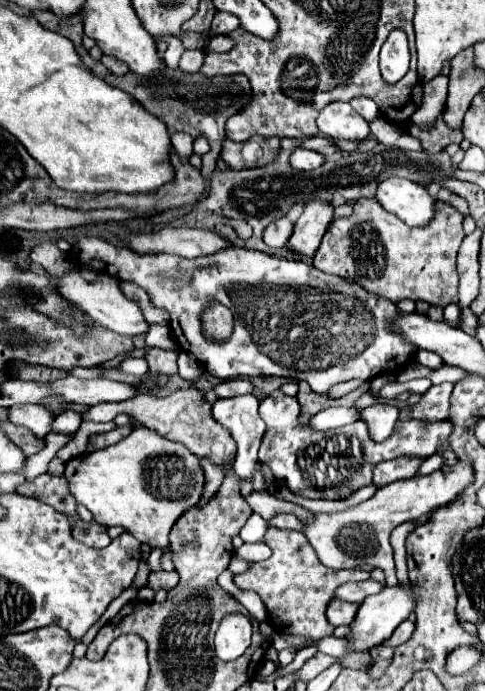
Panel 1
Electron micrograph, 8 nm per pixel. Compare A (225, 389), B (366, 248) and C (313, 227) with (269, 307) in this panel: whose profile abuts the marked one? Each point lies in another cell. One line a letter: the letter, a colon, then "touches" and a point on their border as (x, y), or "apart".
A: touches (235, 377)
B: touches (352, 281)
C: touches (300, 259)

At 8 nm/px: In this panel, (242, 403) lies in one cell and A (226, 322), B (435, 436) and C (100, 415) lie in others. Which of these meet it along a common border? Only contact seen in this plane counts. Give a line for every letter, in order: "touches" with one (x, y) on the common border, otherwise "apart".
A: apart
B: touches (264, 431)
C: touches (224, 428)

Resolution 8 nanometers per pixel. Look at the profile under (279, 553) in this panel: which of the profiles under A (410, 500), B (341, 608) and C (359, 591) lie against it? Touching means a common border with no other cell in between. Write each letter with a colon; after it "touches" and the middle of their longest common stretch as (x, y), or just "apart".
A: touches (318, 557)
B: touches (325, 614)
C: touches (347, 582)

